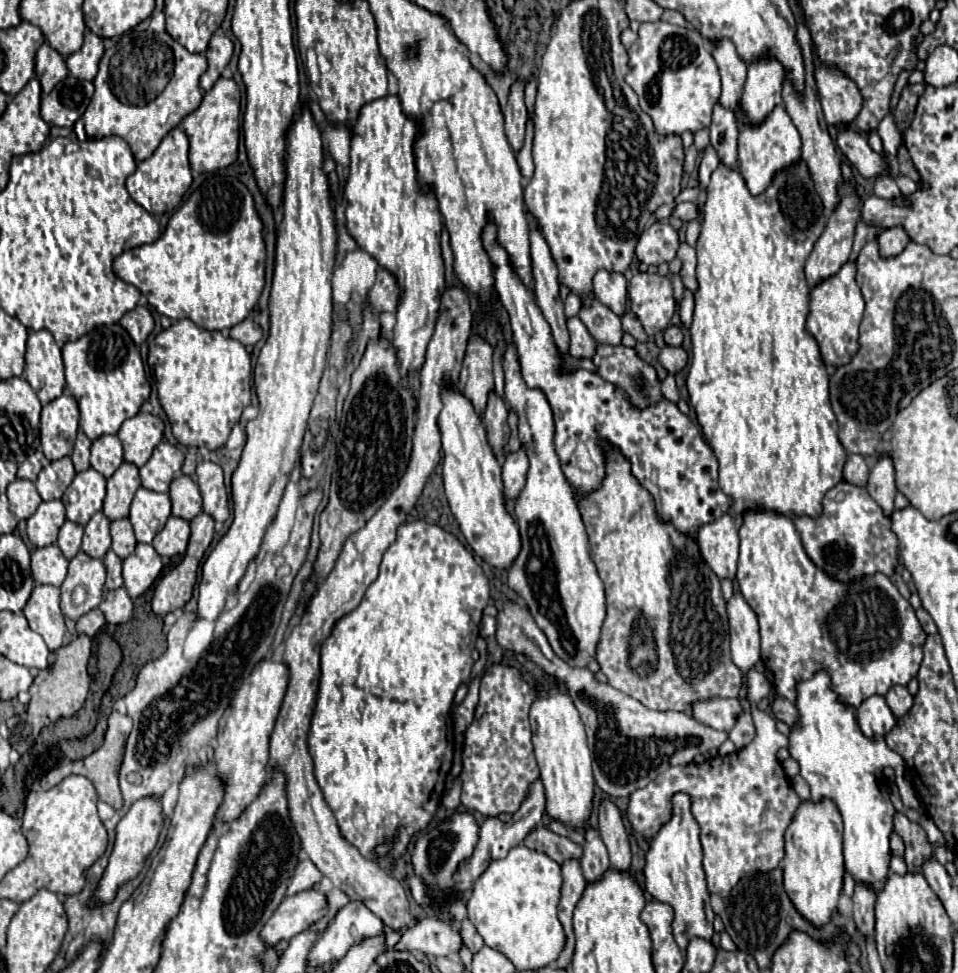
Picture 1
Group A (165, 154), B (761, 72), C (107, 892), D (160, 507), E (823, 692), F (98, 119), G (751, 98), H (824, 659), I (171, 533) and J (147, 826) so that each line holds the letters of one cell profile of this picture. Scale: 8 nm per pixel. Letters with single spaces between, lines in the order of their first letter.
A
B G
C J
D
E
F
H
I

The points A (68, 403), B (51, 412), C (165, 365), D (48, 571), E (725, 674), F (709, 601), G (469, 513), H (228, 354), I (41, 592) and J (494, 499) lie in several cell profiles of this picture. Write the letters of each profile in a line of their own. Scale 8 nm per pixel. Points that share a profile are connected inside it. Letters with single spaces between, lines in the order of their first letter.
A B
C H
D
E F
G J
I

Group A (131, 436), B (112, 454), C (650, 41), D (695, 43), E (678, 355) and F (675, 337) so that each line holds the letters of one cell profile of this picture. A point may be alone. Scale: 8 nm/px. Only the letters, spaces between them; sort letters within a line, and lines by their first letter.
A
B
C D
E
F

